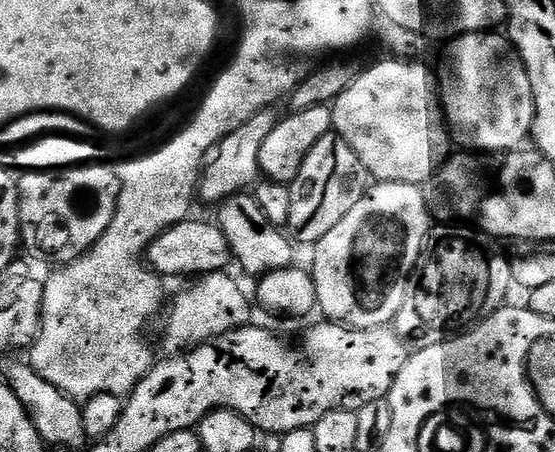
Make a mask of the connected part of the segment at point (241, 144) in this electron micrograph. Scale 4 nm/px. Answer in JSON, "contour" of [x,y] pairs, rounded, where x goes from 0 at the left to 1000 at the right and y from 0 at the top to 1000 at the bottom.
{"contour":[[[495,235],[474,237],[450,268],[436,268],[429,285],[422,285],[380,336],[378,350],[366,363],[357,407],[357,431],[375,449],[395,454],[420,427],[438,425],[463,403],[468,387],[465,336],[472,330],[472,312],[486,299],[486,285],[501,270]]]}

